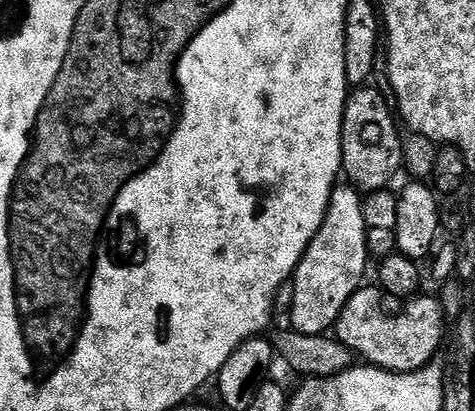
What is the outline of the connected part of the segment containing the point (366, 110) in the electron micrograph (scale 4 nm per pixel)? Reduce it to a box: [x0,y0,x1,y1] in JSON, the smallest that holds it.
[343,88,404,195]

